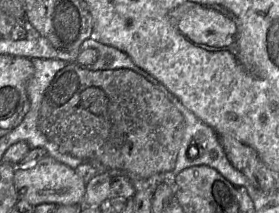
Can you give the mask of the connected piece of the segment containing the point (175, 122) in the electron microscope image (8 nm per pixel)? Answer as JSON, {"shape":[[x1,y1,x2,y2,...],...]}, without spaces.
{"shape":[[70,62,55,75,51,84,48,86,40,105,37,126,45,137,50,142,56,144,63,153,83,160,96,159,109,169,126,170,140,178,149,178,155,174,170,173,174,168,185,130,185,120,182,113,162,91,135,71,128,68,89,70,86,67,80,66,77,62]]}

